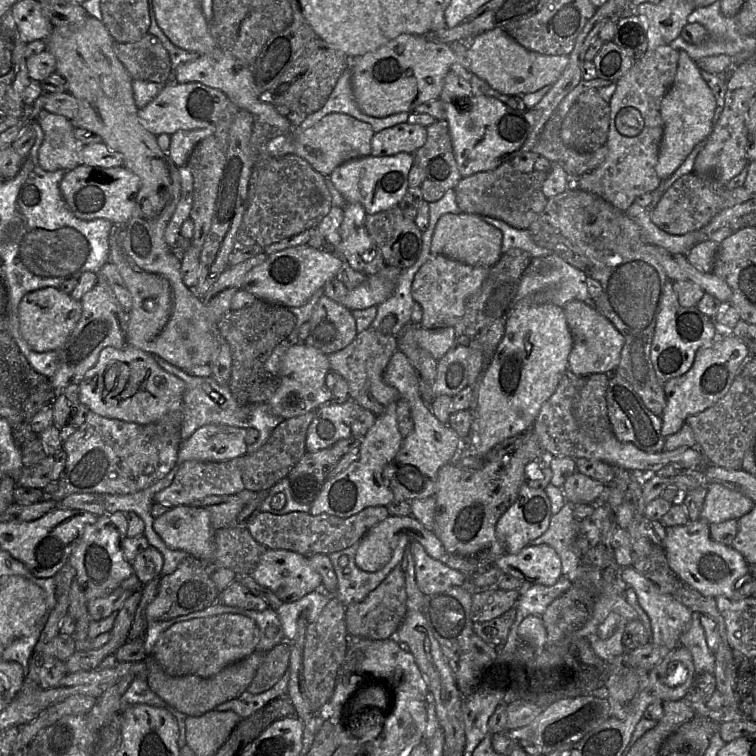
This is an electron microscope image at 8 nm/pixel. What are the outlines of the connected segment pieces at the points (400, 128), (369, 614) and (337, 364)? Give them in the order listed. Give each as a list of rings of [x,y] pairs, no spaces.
[[[407,122],[399,123],[374,134],[371,155],[392,156],[401,152],[411,154],[422,147],[426,139],[426,127]]]
[[[398,565],[364,600],[346,607],[345,621],[347,631],[352,637],[367,639],[385,640],[395,637],[407,612],[405,576],[401,566]]]
[[[369,327],[358,333],[347,347],[329,354],[328,360],[331,370],[339,373],[347,380],[350,398],[356,399],[356,397],[366,389],[372,381],[384,379],[384,372],[397,350],[398,338],[396,336]]]

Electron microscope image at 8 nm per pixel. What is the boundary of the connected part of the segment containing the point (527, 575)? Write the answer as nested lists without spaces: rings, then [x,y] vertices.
[[[547,544],[527,545],[515,554],[504,553],[494,566],[504,574],[521,579],[526,585],[552,586],[562,576],[561,559]]]

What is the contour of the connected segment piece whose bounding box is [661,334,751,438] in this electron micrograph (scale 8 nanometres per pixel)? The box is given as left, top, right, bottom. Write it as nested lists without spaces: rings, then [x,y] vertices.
[[[733,334],[719,336],[700,347],[691,368],[683,375],[663,384],[666,405],[661,415],[663,437],[678,432],[687,417],[698,414],[717,403],[729,390],[746,360],[751,356],[748,347]]]

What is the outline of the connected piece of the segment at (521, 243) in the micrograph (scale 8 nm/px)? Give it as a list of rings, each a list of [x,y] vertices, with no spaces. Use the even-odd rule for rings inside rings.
[[[481,217],[488,224],[499,229],[503,234],[502,252],[505,253],[511,248],[519,248],[528,252],[532,258],[543,258],[554,254],[553,251],[537,245],[528,229],[517,229],[504,221],[492,217]]]

